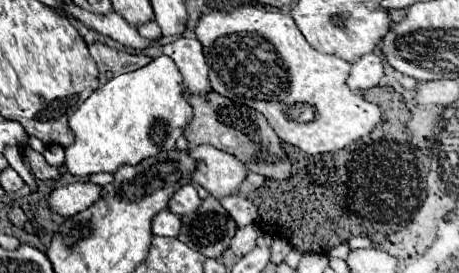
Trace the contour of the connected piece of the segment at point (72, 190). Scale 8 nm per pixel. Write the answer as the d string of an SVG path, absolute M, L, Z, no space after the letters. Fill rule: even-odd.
M77 181L55 189L49 197L49 205L59 215L77 215L79 211L85 211L99 199L101 189L103 189L101 185L89 181Z

